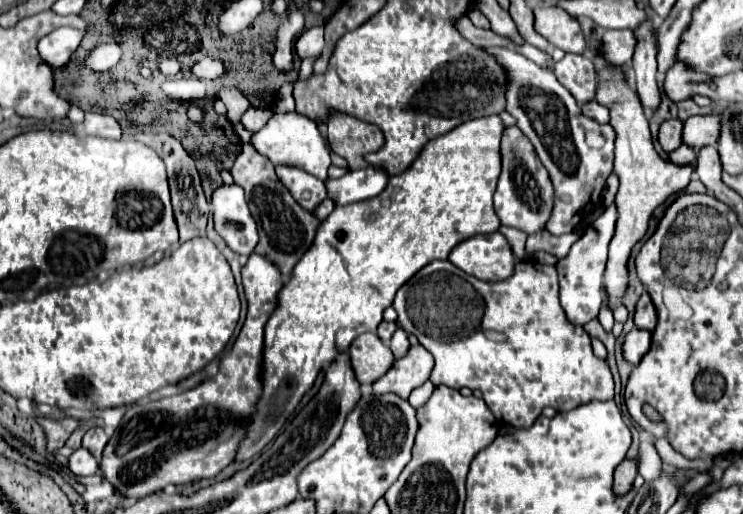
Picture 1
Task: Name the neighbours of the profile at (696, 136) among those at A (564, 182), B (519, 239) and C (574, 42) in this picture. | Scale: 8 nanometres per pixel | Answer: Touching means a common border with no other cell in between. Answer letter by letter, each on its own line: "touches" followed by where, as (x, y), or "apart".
A: apart
B: apart
C: apart

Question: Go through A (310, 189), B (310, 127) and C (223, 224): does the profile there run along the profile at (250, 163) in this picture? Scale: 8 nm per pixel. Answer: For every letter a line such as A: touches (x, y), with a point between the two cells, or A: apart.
A: touches (290, 192)
B: touches (262, 154)
C: touches (249, 212)

